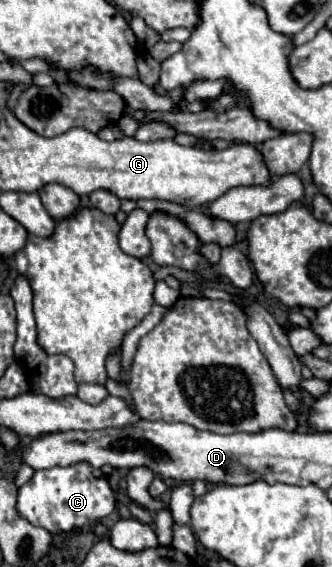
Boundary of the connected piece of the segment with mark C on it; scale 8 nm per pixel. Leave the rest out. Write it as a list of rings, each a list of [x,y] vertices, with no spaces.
[[[76,463],[70,467],[52,467],[36,471],[34,477],[18,489],[18,511],[36,527],[44,527],[50,533],[72,531],[88,523],[96,523],[110,515],[116,507],[114,491],[100,469],[92,469],[88,463]]]

